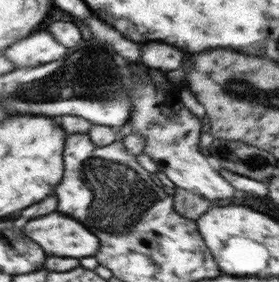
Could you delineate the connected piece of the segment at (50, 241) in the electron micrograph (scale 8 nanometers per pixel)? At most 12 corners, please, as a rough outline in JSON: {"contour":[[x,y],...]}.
{"contour":[[61,213],[29,221],[25,233],[47,255],[93,257],[101,247]]}

